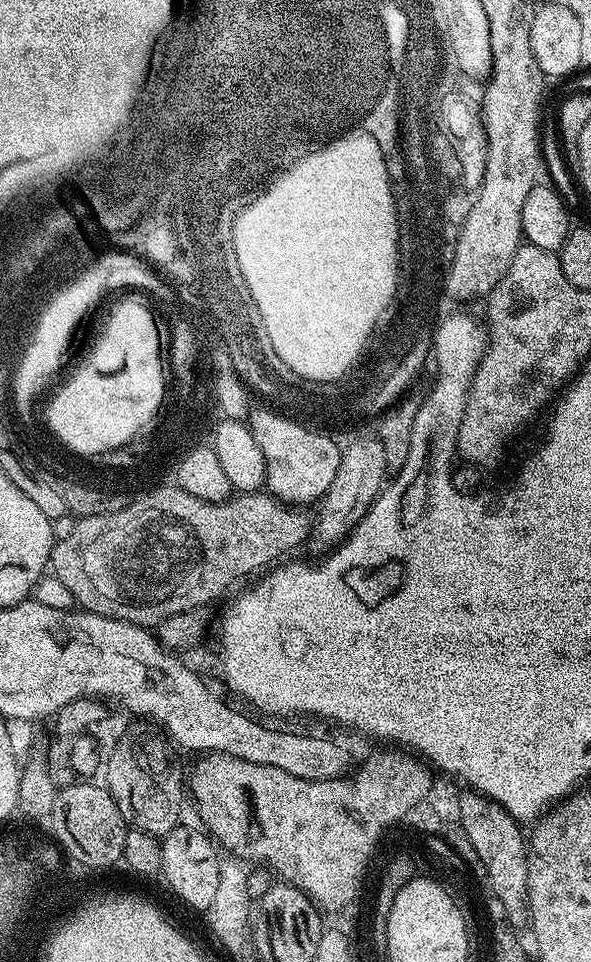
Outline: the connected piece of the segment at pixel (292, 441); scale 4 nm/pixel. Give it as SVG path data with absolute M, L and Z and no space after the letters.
M255 411L247 417L246 423L254 434L254 442L258 442L258 447L262 449L262 458L266 458L267 491L283 504L312 506L319 502L329 489L327 484L332 480L337 463L332 444L285 420Z

